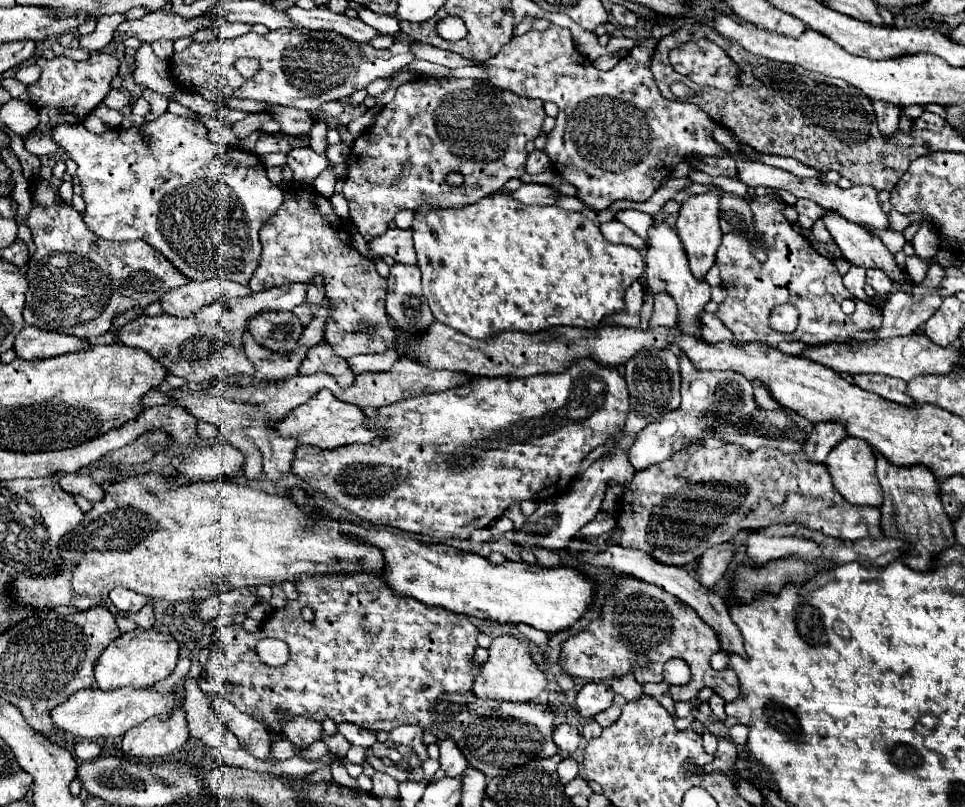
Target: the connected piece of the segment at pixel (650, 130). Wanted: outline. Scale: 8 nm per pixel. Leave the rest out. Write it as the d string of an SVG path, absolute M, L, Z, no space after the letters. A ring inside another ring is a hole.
M552 25L546 31L528 31L520 37L512 37L496 57L482 67L488 79L502 89L510 89L522 97L538 97L542 101L552 101L558 105L560 113L556 125L546 137L546 153L552 161L554 171L558 171L570 185L576 187L578 199L592 211L602 211L618 199L628 201L648 201L658 187L670 177L674 167L682 161L696 157L720 157L720 145L712 139L712 129L716 123L696 105L670 101L660 95L656 81L650 71L652 53L656 39L642 39L628 57L622 57L618 65L610 71L598 71L590 59L582 57L574 47L570 29Z

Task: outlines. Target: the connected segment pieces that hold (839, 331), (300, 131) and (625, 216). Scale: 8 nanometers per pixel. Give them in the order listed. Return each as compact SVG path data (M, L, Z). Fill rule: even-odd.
M764 195L764 197L756 197L756 199L752 197L750 209L752 209L752 217L756 221L756 229L760 231L760 235L764 239L764 245L768 247L768 259L766 259L766 263L760 263L760 261L756 261L756 257L752 257L750 243L748 243L748 239L742 233L724 233L722 235L722 245L720 245L718 253L716 253L716 267L720 269L720 273L722 273L722 285L728 291L726 301L720 303L720 307L716 311L716 317L734 333L736 341L740 341L740 343L762 341L762 343L768 343L772 347L778 347L778 343L782 343L782 341L802 341L802 343L814 343L814 345L816 343L824 343L824 341L836 341L836 343L840 343L840 341L850 339L858 331L876 331L882 325L882 313L874 305L850 297L848 289L842 285L842 277L836 271L834 261L830 261L828 257L818 255L810 247L806 237L802 237L800 233L796 233L790 227L790 223L782 215L784 205L780 205L780 203L774 205L774 195ZM842 299L854 299L856 311L852 315L844 315L842 313L842 309L840 309ZM780 303L792 303L800 311L798 329L794 333L790 333L790 335L776 333L768 325L770 309L774 309Z
M278 107L274 119L280 123L286 135L306 135L310 133L314 121L312 113L304 113L300 109L284 109L284 107Z
M622 209L616 213L616 219L620 223L624 223L626 227L630 227L636 235L640 235L642 239L648 237L648 229L652 227L652 217L648 213L642 211L634 211L634 209Z

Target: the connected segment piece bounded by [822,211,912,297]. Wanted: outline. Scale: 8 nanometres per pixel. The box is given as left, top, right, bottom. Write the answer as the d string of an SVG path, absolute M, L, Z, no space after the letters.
M826 211L826 215L822 219L824 219L832 239L840 247L842 255L852 265L858 265L864 269L870 269L870 267L884 269L884 273L888 273L888 277L892 277L892 281L898 283L906 295L912 297L910 277L904 275L904 271L894 261L894 255L884 247L884 243L878 237L874 237L860 225L852 225L852 221L840 217L838 213Z

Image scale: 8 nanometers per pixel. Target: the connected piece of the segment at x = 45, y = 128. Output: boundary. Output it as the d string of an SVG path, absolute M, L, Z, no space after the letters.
M94 51L86 61L72 61L64 55L54 57L52 61L40 57L36 65L42 69L40 79L28 87L30 103L38 109L40 125L36 127L42 133L50 133L52 127L60 123L80 123L104 97L110 93L110 83L118 75L120 61L114 55Z

